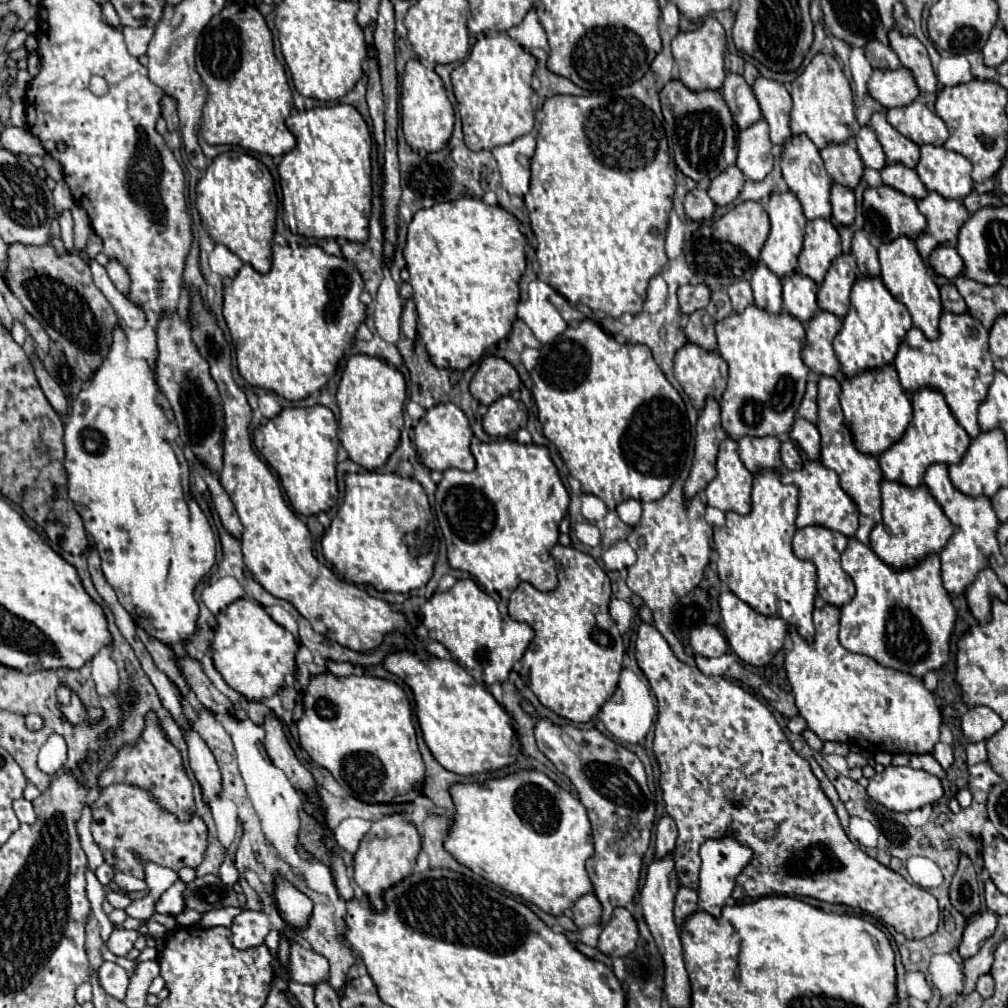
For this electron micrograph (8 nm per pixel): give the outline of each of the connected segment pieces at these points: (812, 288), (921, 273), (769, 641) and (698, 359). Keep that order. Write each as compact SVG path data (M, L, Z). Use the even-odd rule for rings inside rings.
M795 272L783 280L783 310L807 324L819 310L817 306L817 284Z
M899 236L891 244L883 244L879 248L879 262L881 262L881 280L887 286L887 290L893 294L895 300L905 304L905 308L909 310L909 314L913 318L913 324L929 340L935 340L935 336L939 336L939 316L943 314L943 306L941 306L941 298L939 298L939 288L927 274L927 268L923 264L915 244L909 238Z
M723 590L719 596L719 606L721 606L721 624L723 632L727 636L729 646L733 652L751 666L765 666L773 660L773 656L783 648L783 640L787 636L787 624L781 618L769 618L757 614L751 606L741 602L733 592Z
M685 344L675 354L675 378L695 410L703 410L707 398L721 400L727 386L727 364L717 352Z

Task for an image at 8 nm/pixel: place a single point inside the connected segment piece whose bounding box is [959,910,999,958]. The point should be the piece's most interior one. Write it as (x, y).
(982, 927)

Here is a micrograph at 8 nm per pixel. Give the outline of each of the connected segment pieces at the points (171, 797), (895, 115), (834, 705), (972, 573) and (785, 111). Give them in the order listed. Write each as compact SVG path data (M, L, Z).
M147 712L145 716L145 728L137 742L125 744L117 750L115 758L105 766L105 770L99 776L99 790L111 786L111 784L135 784L143 790L149 790L155 798L155 802L177 816L177 820L191 820L195 814L195 802L193 802L193 786L191 780L185 774L181 752L167 740L155 712Z
M917 100L905 108L891 108L887 112L887 122L917 146L943 146L949 138L945 122Z
M825 604L825 608L813 612L815 642L807 644L795 630L791 630L793 650L785 656L787 678L793 686L799 714L807 720L807 728L819 738L831 742L853 742L871 754L931 754L941 734L941 712L935 704L935 696L923 686L923 682L911 674L903 674L885 668L863 654L847 652L837 638L839 632L839 608Z
M945 464L929 466L929 470L925 472L925 486L931 492L931 496L935 496L937 504L943 508L945 516L953 524L953 536L939 556L941 556L943 586L951 596L959 596L977 578L977 574L989 566L989 556L999 554L997 530L999 530L1001 522L999 522L997 514L993 512L989 498L965 496L951 484Z
M757 78L753 86L753 94L761 106L763 120L771 128L771 142L783 146L791 138L789 128L789 112L791 112L791 96L781 82Z

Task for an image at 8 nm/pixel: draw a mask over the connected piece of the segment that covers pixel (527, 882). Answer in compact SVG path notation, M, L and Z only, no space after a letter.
M521 770L517 774L487 780L485 784L455 784L451 788L451 798L455 802L455 818L445 838L445 848L459 864L553 916L561 916L565 910L573 908L577 898L593 892L593 884L585 870L585 862L595 850L587 810L545 774Z

